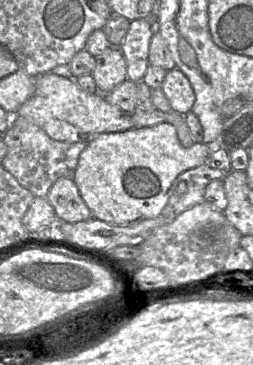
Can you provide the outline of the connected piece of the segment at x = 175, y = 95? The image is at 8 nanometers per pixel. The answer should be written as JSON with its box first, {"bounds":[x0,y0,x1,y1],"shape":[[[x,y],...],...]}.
{"bounds":[161,67,195,115],"shape":[[[177,67],[168,70],[161,90],[173,112],[186,115],[195,103],[195,93],[188,78]]]}

